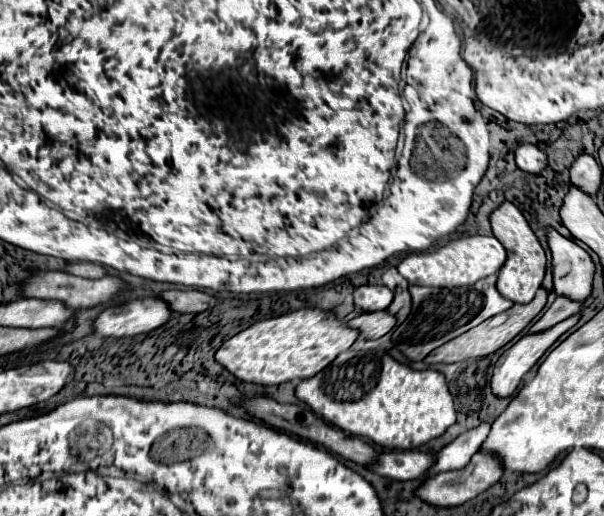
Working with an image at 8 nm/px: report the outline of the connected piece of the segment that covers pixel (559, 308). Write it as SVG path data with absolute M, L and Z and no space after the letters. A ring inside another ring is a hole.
M557 296L557 300L551 304L551 308L529 328L527 334L539 334L571 316L575 316L577 312L581 310L581 304L569 300L569 298L563 298L563 296Z

